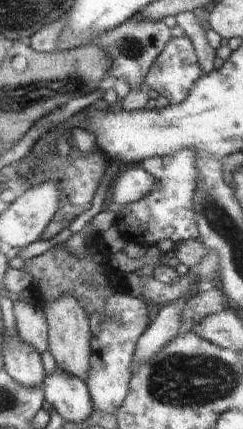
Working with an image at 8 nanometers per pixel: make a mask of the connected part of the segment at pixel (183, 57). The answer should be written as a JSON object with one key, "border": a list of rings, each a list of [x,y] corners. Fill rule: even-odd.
{"border":[[[184,33],[181,37],[172,38],[163,52],[158,54],[156,61],[143,77],[142,86],[158,91],[161,98],[165,97],[168,100],[167,105],[178,105],[188,97],[192,84],[204,73],[205,71],[196,55],[194,44],[192,44],[192,39]]]}

